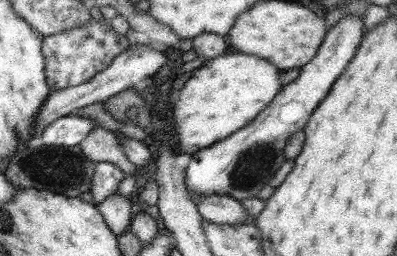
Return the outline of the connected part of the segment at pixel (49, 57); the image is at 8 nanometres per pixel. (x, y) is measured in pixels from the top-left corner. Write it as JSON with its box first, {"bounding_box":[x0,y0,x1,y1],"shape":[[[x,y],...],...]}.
{"bounding_box":[41,21,128,91],"shape":[[[91,21],[65,29],[51,36],[44,36],[41,52],[44,55],[44,75],[51,91],[64,90],[65,87],[79,86],[89,81],[93,75],[101,73],[116,58],[128,49],[125,35],[118,35],[111,29],[108,22]]]}

